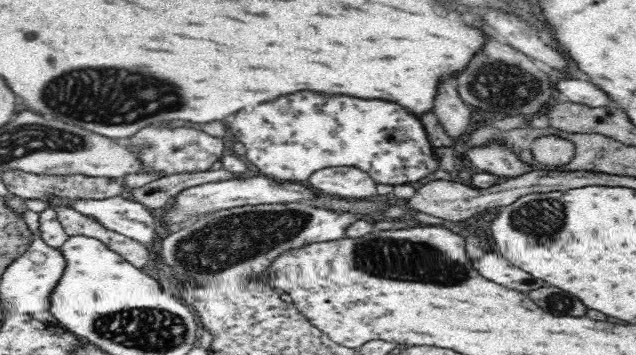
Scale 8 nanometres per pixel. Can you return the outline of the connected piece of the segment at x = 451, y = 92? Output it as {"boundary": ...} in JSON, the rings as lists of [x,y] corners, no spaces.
{"boundary":[[[455,85],[441,87],[433,113],[437,115],[439,125],[443,127],[450,143],[465,135],[467,127],[471,125],[471,109],[461,101]]]}

